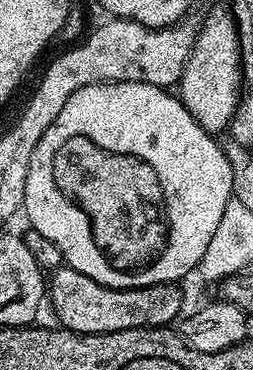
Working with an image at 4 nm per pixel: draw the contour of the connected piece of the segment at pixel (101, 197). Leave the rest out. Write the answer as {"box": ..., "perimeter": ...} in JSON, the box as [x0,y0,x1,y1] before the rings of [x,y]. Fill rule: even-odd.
{"box":[23,82,234,290],"perimeter":[[[99,82],[86,88],[78,88],[78,92],[74,92],[74,96],[66,100],[62,112],[58,112],[54,124],[46,128],[42,140],[38,140],[30,156],[23,205],[23,209],[28,210],[27,225],[42,232],[46,240],[52,241],[58,252],[62,252],[64,262],[70,268],[82,272],[82,276],[90,276],[90,280],[98,280],[98,284],[103,286],[129,290],[135,286],[153,286],[163,282],[179,283],[180,278],[199,267],[202,255],[218,229],[218,220],[222,220],[222,212],[226,212],[226,204],[234,196],[230,160],[224,154],[223,145],[216,141],[213,135],[199,126],[194,116],[190,116],[179,97],[167,89],[145,82]]]}

